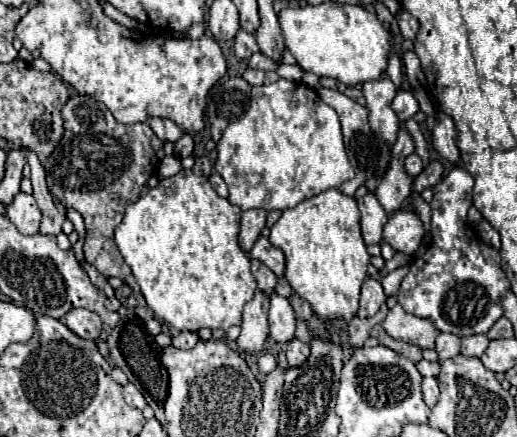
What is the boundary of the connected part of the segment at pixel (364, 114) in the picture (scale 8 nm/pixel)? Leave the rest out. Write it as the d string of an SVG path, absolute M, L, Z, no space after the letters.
M319 88L317 90L321 100L325 104L329 104L331 108L335 108L335 112L339 114L339 120L341 120L341 128L343 128L343 140L345 140L345 148L347 148L347 156L349 156L349 162L355 170L355 178L351 178L349 182L343 182L339 186L339 190L347 196L353 196L355 190L359 186L365 184L365 180L369 178L375 178L375 180L381 180L385 176L385 172L389 170L389 164L391 164L391 146L387 142L383 142L377 134L373 134L371 126L369 126L369 110L357 102L353 102L351 98L347 98L345 94L337 92L337 90L329 90L329 88Z

